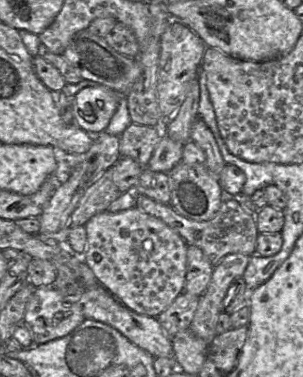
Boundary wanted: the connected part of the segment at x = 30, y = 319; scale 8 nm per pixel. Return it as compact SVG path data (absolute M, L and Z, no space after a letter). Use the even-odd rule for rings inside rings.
M41 286L33 290L24 316L33 345L68 335L84 319L81 305L66 300L53 286Z

